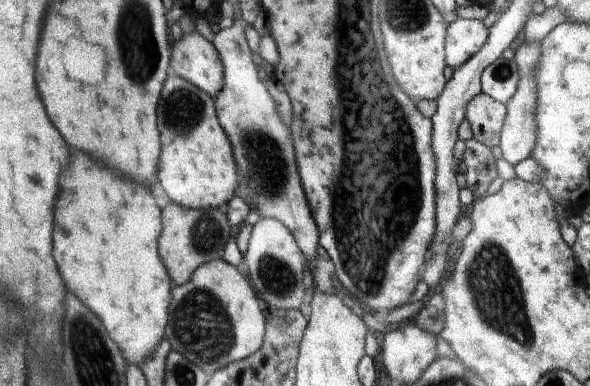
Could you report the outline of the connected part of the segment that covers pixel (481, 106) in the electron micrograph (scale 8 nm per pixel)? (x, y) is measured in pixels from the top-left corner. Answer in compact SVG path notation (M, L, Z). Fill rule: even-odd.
M480 93L468 104L465 117L470 123L473 138L496 150L507 117L506 105Z

